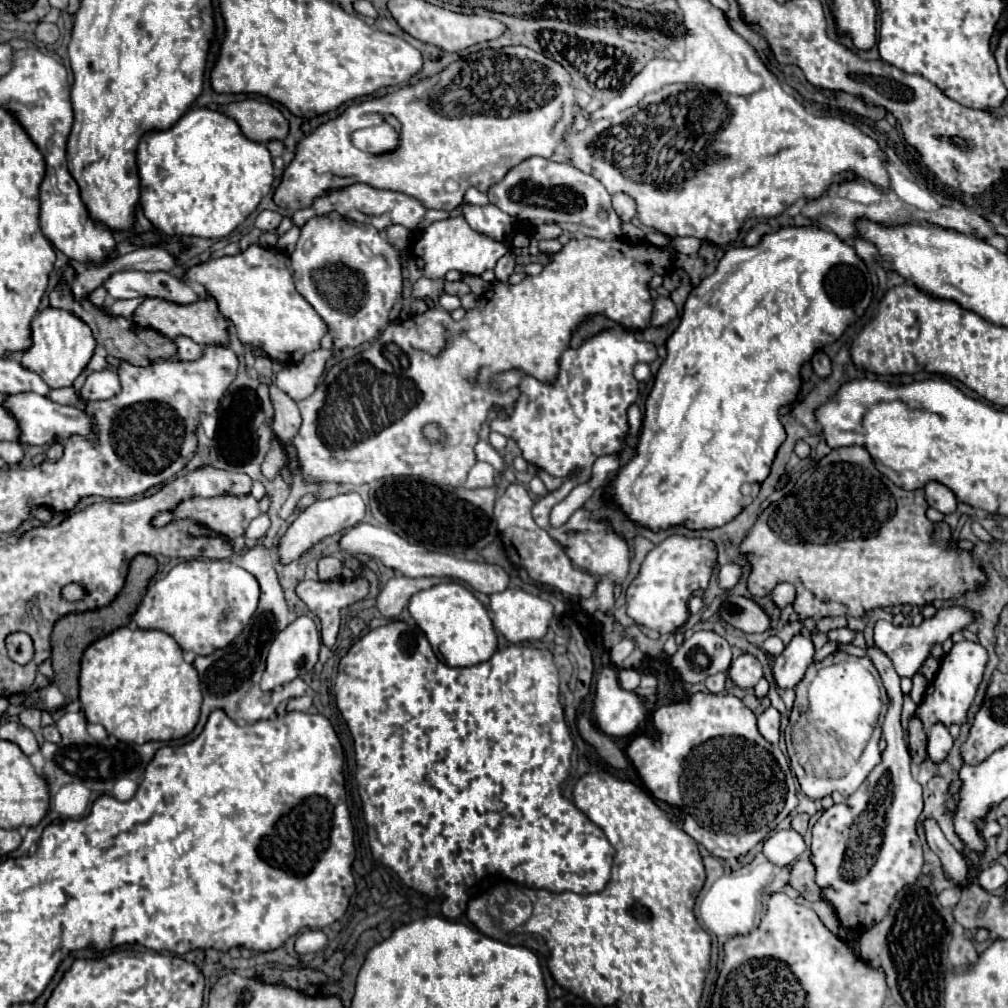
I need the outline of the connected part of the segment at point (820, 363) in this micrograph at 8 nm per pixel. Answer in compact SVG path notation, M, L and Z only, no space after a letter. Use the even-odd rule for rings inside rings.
M817 352L811 360L811 366L813 366L813 372L819 376L819 378L827 378L831 374L831 362L829 358L823 354L823 352Z

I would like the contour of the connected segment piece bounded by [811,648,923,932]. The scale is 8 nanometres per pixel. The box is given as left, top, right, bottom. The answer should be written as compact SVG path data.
M869 648L867 656L879 670L887 688L889 710L883 722L887 748L881 762L871 770L861 788L845 802L823 810L813 826L811 864L815 866L815 884L823 898L833 906L841 926L869 930L879 924L905 886L921 876L923 850L917 836L917 820L923 810L921 784L911 776L911 756L901 728L903 692L891 660L879 650Z

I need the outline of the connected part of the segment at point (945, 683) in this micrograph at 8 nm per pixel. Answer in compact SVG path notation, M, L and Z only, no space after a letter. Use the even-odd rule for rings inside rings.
M963 640L963 642L953 644L951 652L943 656L941 668L939 668L937 676L933 678L933 684L927 686L921 704L917 706L917 710L913 714L915 718L919 718L923 722L925 730L929 730L937 722L945 724L947 728L951 724L959 724L961 726L961 724L967 722L967 712L969 712L969 708L971 708L971 704L975 700L977 688L979 688L979 684L983 680L987 660L989 660L987 650L979 642Z

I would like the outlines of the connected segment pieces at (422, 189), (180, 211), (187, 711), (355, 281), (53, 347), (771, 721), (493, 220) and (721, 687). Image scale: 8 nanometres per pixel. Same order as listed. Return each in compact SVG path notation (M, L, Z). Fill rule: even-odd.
M505 46L497 50L479 50L471 52L465 58L459 58L457 62L449 64L439 76L421 80L419 84L411 88L403 88L399 92L365 100L359 104L349 106L341 116L335 120L329 120L321 124L317 130L313 130L307 138L303 138L297 144L297 158L291 160L291 164L285 168L283 178L273 194L273 202L285 210L297 210L297 204L301 208L309 208L317 196L325 196L329 188L347 188L349 184L369 184L379 190L393 190L403 192L413 198L419 198L425 202L427 208L433 210L453 210L461 204L467 188L477 188L479 192L487 192L491 186L503 180L505 172L509 168L517 166L519 162L531 158L531 156L543 156L551 158L555 148L563 144L565 134L575 124L575 114L579 112L577 96L575 96L575 82L569 72L555 60L549 60L545 54L533 52L525 46ZM453 76L461 76L461 80L481 80L483 84L483 112L477 114L463 114L463 116L445 116L443 112L437 112L433 108L433 96L437 96L435 88L441 84L441 80L453 80ZM367 114L381 114L395 116L401 124L399 128L399 146L391 152L383 154L369 154L351 142L351 134L357 130L357 120ZM449 184L455 184L455 190L449 190Z
M209 108L189 110L167 130L145 132L137 150L137 166L143 214L167 236L227 236L273 186L269 150L247 140L233 118Z
M121 626L95 640L83 654L79 686L87 722L101 724L107 734L129 744L183 738L199 720L201 688L197 670L183 660L177 642L161 630Z
M315 216L301 228L301 238L291 254L291 272L297 292L313 306L313 310L325 320L335 334L333 350L355 348L373 340L389 324L389 312L403 292L401 264L397 252L373 226L363 226L335 216Z
M49 306L41 310L31 322L31 346L21 352L21 366L37 372L45 384L49 384L49 388L65 388L73 386L75 378L85 370L93 356L93 350L95 338L91 334L91 328L77 316Z
M769 706L761 716L757 716L757 726L765 740L769 740L771 744L779 742L779 712L773 706Z
M467 204L463 208L463 216L473 230L489 236L491 240L505 240L507 234L511 234L511 230L517 230L519 226L515 218L501 212L495 204L489 204L483 208Z
M719 672L719 674L715 674L715 676L709 676L709 678L705 680L705 686L707 686L707 690L713 692L713 694L723 694L723 692L725 692L725 674Z

